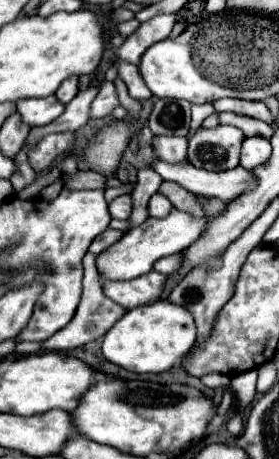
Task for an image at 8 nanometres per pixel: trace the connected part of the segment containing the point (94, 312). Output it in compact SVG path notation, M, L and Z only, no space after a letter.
M86 253L84 257L84 293L82 293L82 301L72 317L72 321L60 329L58 333L54 333L50 339L46 339L42 343L42 351L70 351L70 349L76 349L76 347L82 347L102 335L108 333L108 329L126 313L124 307L116 305L114 301L110 301L104 293L102 293L102 287L98 283L98 269L96 269L96 263L92 259L94 255Z

